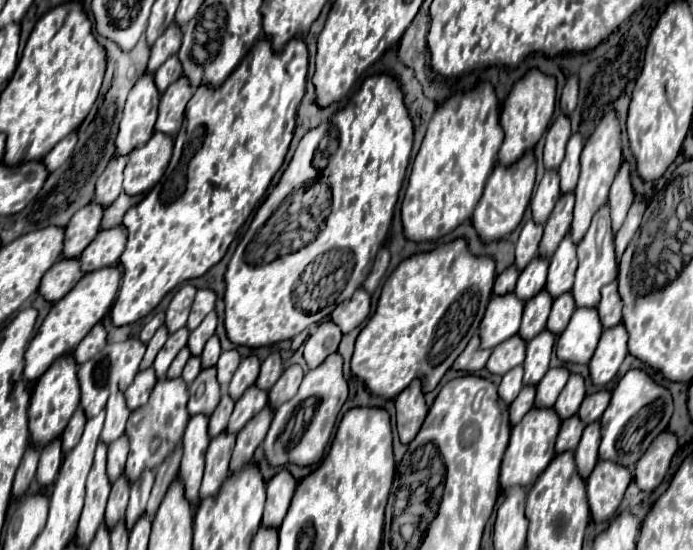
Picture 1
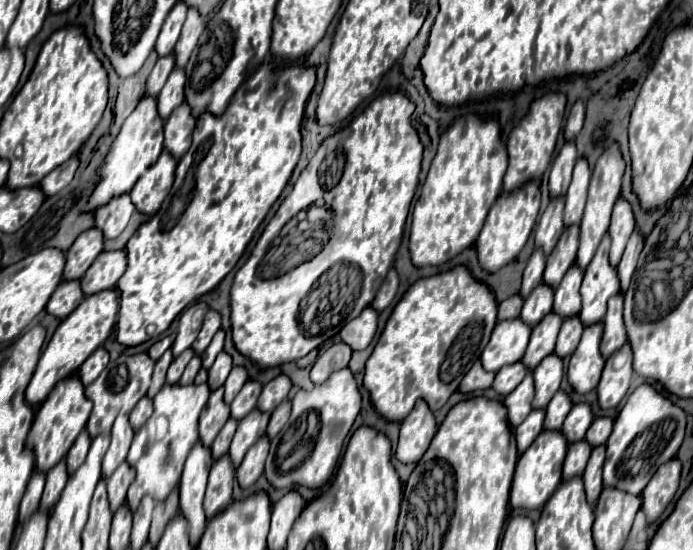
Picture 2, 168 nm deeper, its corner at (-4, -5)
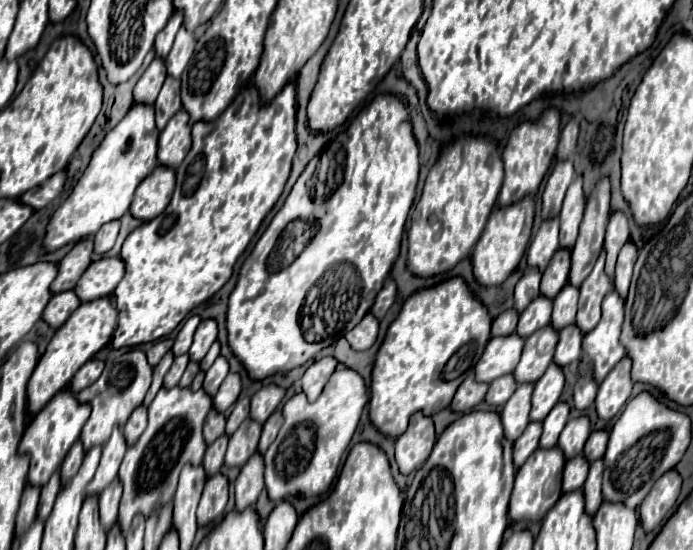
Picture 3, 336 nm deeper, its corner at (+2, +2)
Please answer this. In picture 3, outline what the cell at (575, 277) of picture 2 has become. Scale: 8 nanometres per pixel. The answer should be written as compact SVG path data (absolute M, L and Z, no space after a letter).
M570 282L558 292L554 298L554 310L552 310L552 326L556 330L562 330L566 324L574 322L576 316L576 304L578 304L578 288Z

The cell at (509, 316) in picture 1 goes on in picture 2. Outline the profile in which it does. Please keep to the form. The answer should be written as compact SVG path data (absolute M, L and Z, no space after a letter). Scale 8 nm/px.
M522 319L498 323L492 331L488 347L480 357L484 369L498 373L502 367L518 363L526 351L530 331L532 329Z

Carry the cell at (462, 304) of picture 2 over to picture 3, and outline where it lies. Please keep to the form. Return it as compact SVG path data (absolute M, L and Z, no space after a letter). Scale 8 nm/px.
M456 276L450 280L444 280L436 286L430 288L422 288L416 290L412 296L408 296L400 308L400 314L396 316L396 320L390 324L384 342L376 354L376 362L372 368L372 382L370 382L370 420L372 424L386 436L400 436L406 430L406 424L410 420L410 416L418 410L424 410L428 416L446 408L458 388L458 380L452 382L444 382L440 378L444 364L448 362L448 358L466 342L476 340L480 350L486 346L486 342L490 340L490 324L492 318L486 310L486 306L470 292L470 288L466 286L464 278Z

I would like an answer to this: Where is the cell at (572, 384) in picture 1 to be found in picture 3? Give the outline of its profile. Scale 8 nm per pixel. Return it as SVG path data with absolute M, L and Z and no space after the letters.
M582 414L578 418L570 418L560 434L560 440L558 440L558 446L562 448L564 456L570 458L570 456L576 456L578 452L582 452L582 446L586 442L588 434L590 434L588 416Z

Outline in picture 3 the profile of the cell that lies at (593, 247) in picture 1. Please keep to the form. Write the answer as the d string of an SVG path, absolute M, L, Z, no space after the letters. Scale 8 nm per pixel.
M604 250L600 252L590 276L580 286L580 300L578 300L578 316L576 326L582 330L582 334L590 332L600 320L600 304L604 296L608 294L612 280L604 272Z

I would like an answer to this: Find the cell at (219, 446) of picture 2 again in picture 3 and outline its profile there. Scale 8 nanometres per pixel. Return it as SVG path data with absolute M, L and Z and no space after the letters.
M220 436L218 440L214 440L208 448L206 448L206 454L204 454L204 470L208 476L214 476L220 472L222 464L224 464L224 452L226 452L226 446L228 446L228 436Z

